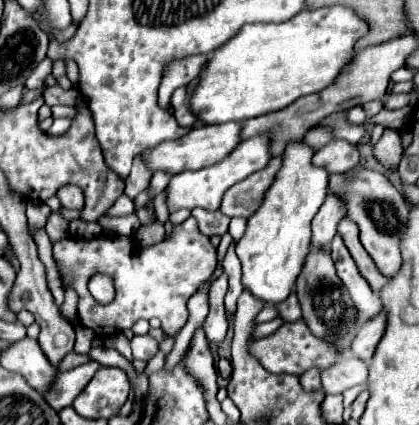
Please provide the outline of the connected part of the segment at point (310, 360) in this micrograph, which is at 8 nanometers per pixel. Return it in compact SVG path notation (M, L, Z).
M304 320L298 322L286 322L282 324L274 334L256 340L250 344L250 354L272 374L294 374L294 376L302 376L306 370L310 368L328 368L332 364L336 364L338 360L338 348L328 342L328 340L320 340L316 338L308 326L304 324Z

